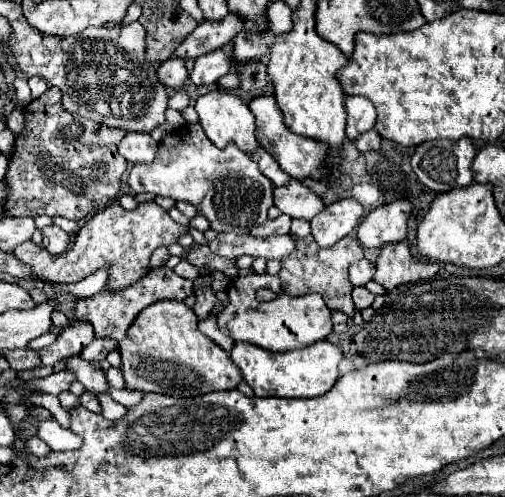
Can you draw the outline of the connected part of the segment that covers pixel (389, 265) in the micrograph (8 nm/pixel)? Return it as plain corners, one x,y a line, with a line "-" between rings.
395,242
395,244
385,244
381,248
375,268
377,270
373,280
385,286
387,290
393,290
401,284
433,278
439,270
439,264
415,260
405,242

